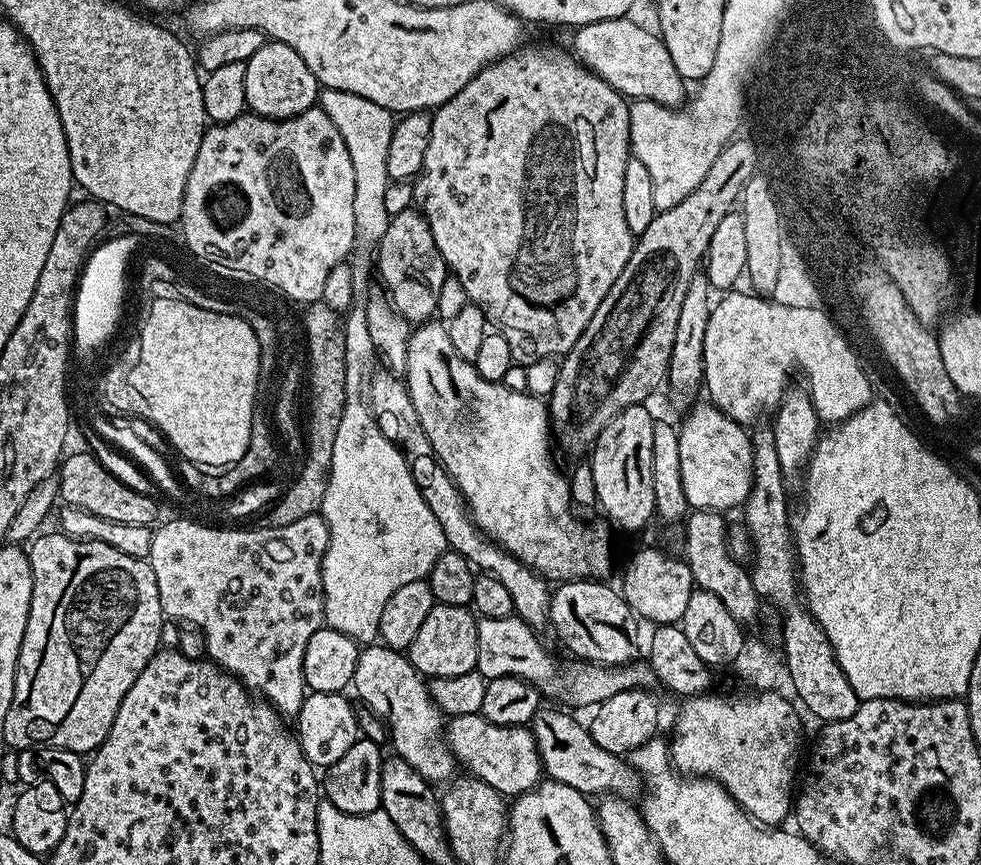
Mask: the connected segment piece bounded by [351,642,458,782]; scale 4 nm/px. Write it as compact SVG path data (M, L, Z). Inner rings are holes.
M383 642L361 647L351 687L356 688L367 711L386 725L390 740L392 736L391 751L414 766L424 780L448 782L457 775L458 765L442 731L446 724L445 717L432 701L425 677L416 671L403 651L390 648Z

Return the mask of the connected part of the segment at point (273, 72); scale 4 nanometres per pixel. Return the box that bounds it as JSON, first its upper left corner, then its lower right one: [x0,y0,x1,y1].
[245,39,322,120]

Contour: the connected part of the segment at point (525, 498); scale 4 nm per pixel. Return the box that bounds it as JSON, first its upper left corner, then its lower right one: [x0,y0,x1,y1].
[406,322,612,582]

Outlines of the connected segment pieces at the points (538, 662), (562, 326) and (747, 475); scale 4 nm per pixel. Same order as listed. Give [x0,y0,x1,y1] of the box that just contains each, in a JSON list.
[[476,615,657,708],[415,47,634,365],[678,402,754,514]]

